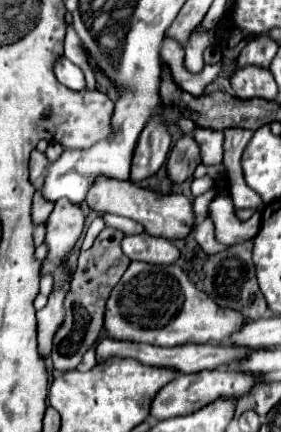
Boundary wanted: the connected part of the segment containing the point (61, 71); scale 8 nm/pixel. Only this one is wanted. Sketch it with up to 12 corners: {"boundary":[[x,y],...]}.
{"boundary":[[62,57],[56,65],[58,79],[72,91],[86,89],[82,69]]}

